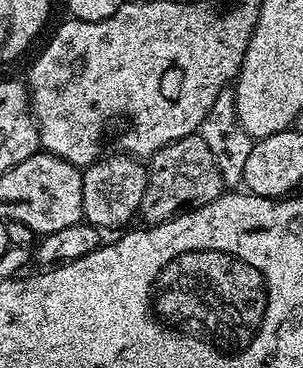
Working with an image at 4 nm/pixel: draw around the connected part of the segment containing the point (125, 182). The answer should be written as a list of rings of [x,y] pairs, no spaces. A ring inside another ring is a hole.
[[[114,154],[100,159],[92,166],[83,167],[82,212],[83,221],[89,222],[101,232],[119,231],[137,217],[142,204],[142,192],[146,192],[148,172],[143,161],[127,154]],[[119,226],[124,226],[120,227]]]

